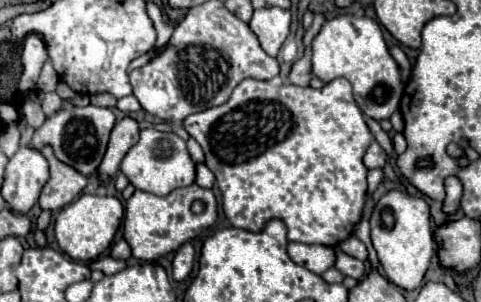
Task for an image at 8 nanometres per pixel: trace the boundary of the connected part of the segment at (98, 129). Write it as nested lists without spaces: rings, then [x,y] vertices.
[[[74,106],[70,110],[60,110],[54,116],[46,118],[46,122],[34,130],[34,136],[30,140],[30,148],[40,150],[46,144],[54,150],[54,156],[72,166],[74,170],[78,170],[84,176],[90,176],[98,170],[106,146],[108,146],[108,136],[112,132],[112,126],[116,122],[116,116],[112,114],[110,108],[100,108],[100,106]]]

